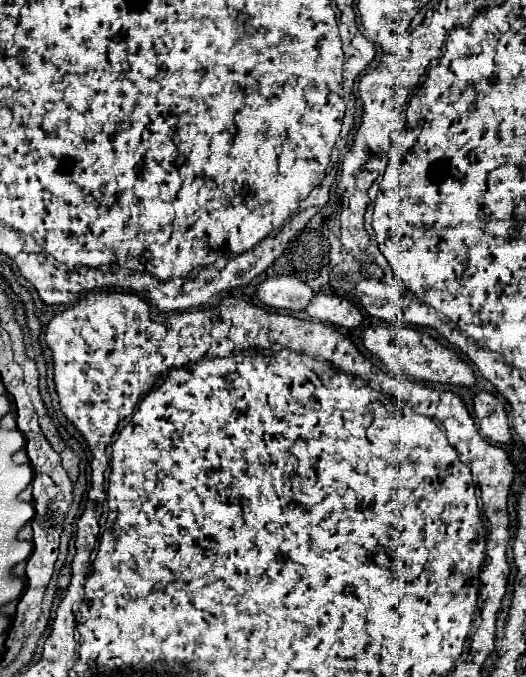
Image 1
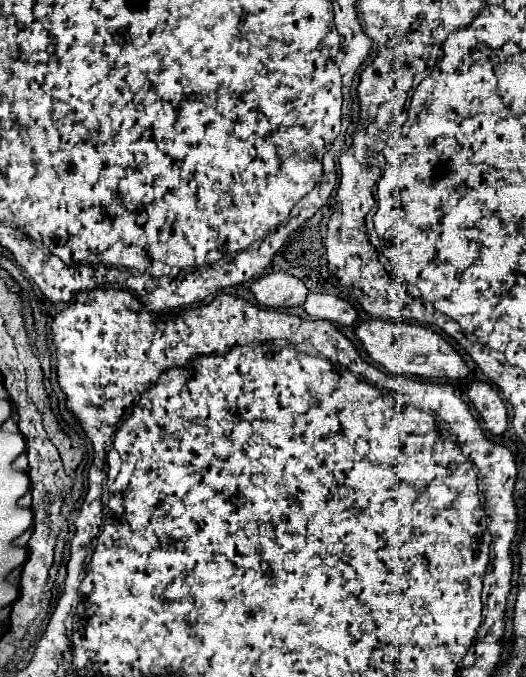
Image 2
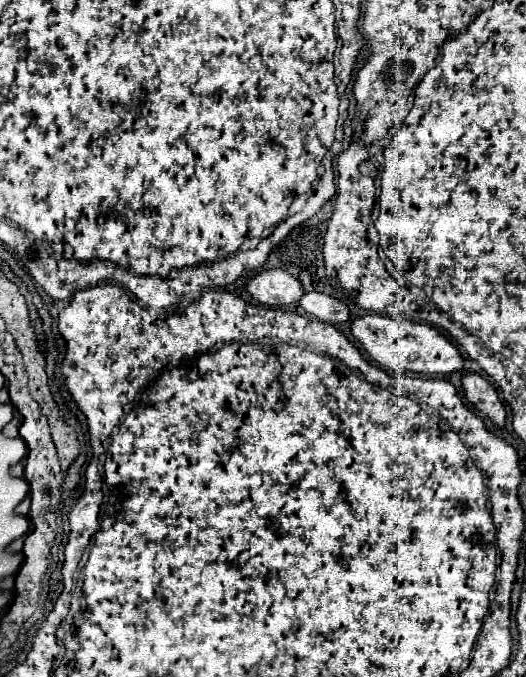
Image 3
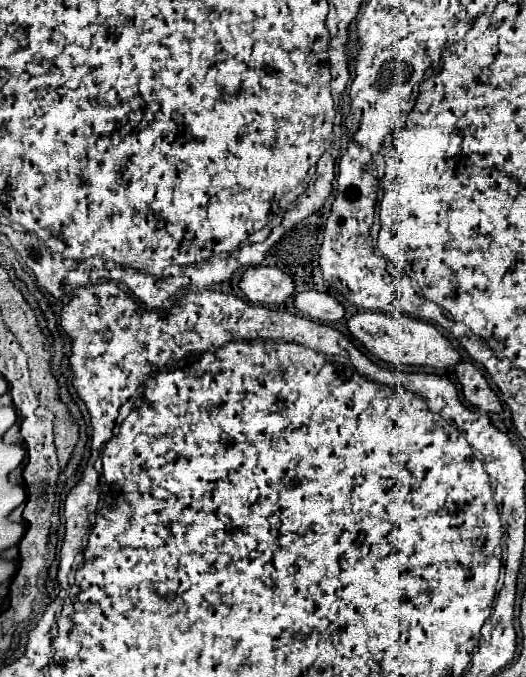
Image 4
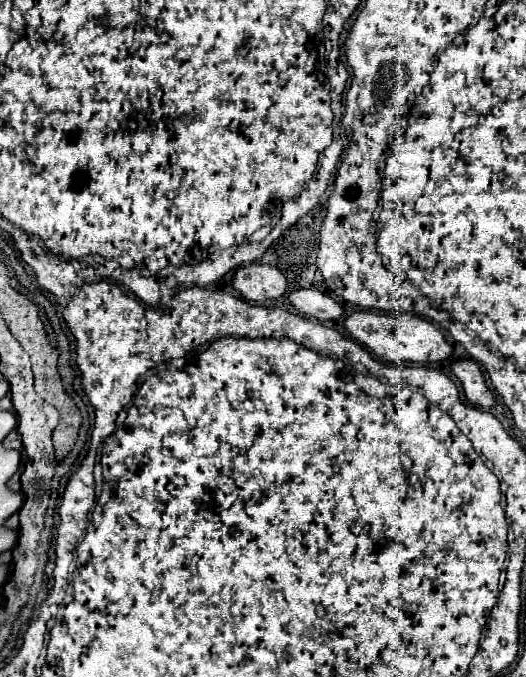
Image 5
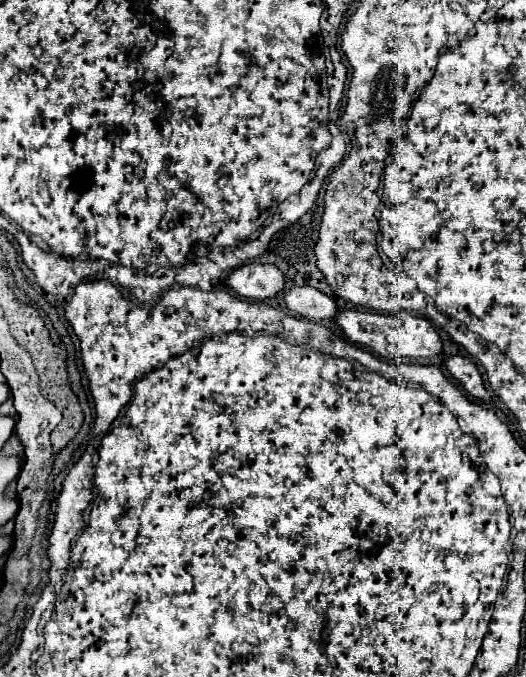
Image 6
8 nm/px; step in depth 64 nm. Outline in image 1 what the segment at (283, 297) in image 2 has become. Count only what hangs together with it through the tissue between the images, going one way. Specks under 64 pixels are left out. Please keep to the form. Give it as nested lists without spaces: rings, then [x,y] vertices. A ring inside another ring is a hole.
[[[272,276],[258,284],[258,298],[278,310],[302,310],[312,300],[314,292],[302,280],[292,276]]]

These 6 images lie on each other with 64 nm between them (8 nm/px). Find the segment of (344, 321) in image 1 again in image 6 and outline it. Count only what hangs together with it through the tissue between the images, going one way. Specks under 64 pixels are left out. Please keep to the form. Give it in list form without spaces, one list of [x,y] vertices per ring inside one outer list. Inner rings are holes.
[[[294,286],[294,288],[286,290],[284,302],[292,312],[296,312],[308,320],[332,318],[338,308],[334,298],[322,294],[318,288],[312,288],[312,286]]]

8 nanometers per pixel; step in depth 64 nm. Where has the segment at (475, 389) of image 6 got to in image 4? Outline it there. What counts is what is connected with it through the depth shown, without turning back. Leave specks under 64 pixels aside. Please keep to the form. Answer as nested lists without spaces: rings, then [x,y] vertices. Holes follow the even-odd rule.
[[[460,362],[454,368],[458,382],[462,384],[464,398],[482,412],[500,412],[502,404],[494,390],[488,386],[484,374],[472,362]]]

